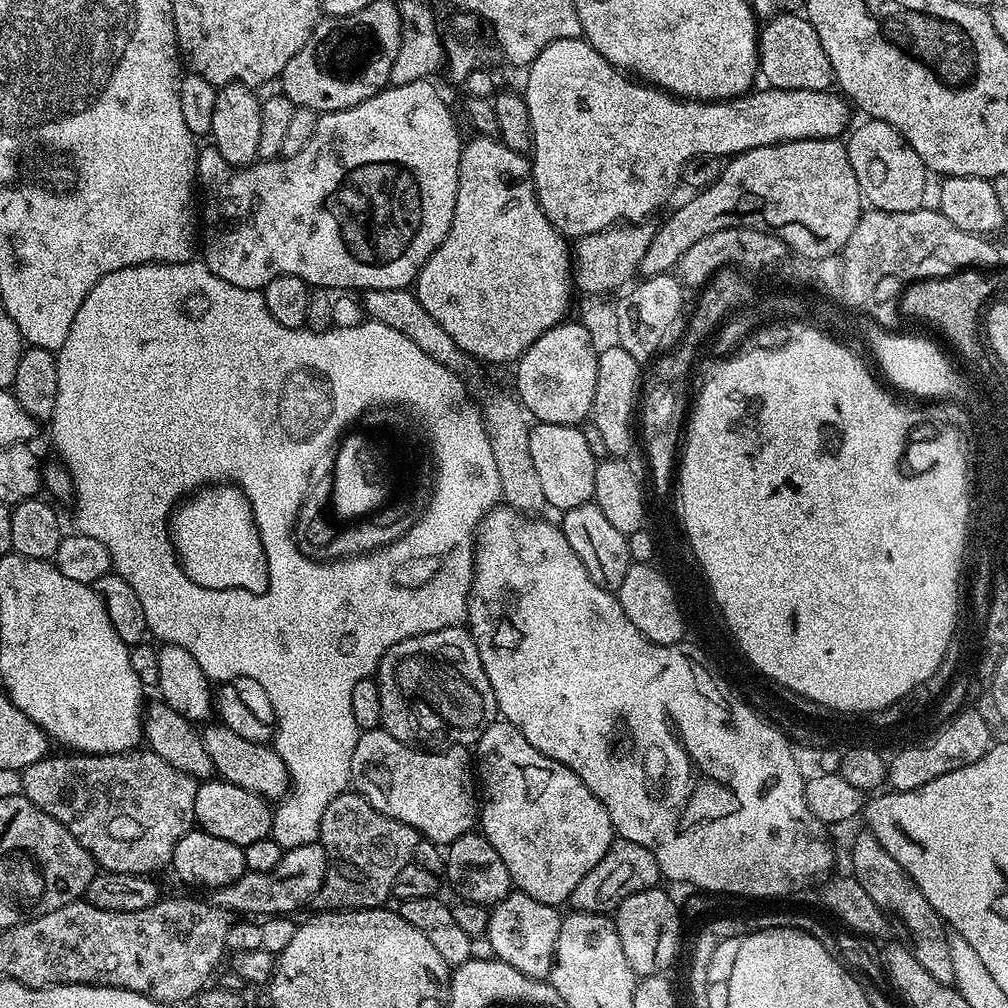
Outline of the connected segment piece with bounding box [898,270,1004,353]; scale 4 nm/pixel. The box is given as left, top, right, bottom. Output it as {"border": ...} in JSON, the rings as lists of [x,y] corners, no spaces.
{"border":[[[965,270],[957,272],[954,276],[933,276],[931,280],[918,280],[909,283],[903,289],[902,295],[898,301],[898,307],[908,316],[913,316],[916,320],[921,320],[924,324],[933,324],[950,343],[953,344],[955,351],[972,352],[972,324],[975,324],[976,308],[982,303],[993,299],[992,292],[1000,292],[1004,284],[996,276],[988,276],[984,270]]]}

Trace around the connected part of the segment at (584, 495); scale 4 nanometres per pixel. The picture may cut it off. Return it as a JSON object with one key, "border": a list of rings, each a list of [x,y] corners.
{"border":[[[533,423],[530,427],[530,454],[542,485],[544,503],[549,509],[557,508],[557,513],[563,514],[574,506],[593,503],[594,474],[598,462],[594,454],[590,454],[583,427]]]}

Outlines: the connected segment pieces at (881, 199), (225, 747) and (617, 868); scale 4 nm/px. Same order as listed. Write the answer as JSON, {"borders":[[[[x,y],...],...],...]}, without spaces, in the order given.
{"borders":[[[[871,118],[863,122],[865,124],[851,129],[846,140],[850,166],[854,166],[854,178],[858,178],[861,197],[867,203],[869,200],[872,203],[869,205],[878,212],[913,212],[925,207],[924,195],[928,192],[930,173],[922,158],[914,154],[894,126]]],[[[219,722],[212,723],[207,725],[208,729],[203,729],[202,735],[206,754],[210,754],[212,771],[219,779],[234,786],[242,786],[242,790],[250,790],[250,794],[258,794],[269,802],[279,802],[289,795],[288,771],[282,758],[276,753],[275,747],[250,742],[247,738],[234,734],[234,730],[230,730],[226,725]]],[[[617,839],[610,846],[610,850],[606,850],[602,862],[598,862],[598,866],[594,866],[594,870],[590,870],[590,874],[586,874],[586,878],[582,878],[578,886],[574,886],[570,904],[578,912],[612,914],[619,904],[630,898],[630,894],[657,887],[661,880],[660,867],[650,850],[629,840]]]]}

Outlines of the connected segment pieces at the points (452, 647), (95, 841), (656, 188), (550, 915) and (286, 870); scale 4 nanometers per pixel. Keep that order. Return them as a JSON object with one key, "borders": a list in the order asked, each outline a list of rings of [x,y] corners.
{"borders":[[[[467,627],[434,630],[430,634],[418,634],[414,638],[406,638],[406,642],[398,642],[398,646],[390,646],[386,654],[380,659],[378,669],[378,683],[382,698],[381,725],[385,732],[389,732],[398,742],[419,746],[425,750],[443,750],[449,746],[472,746],[479,740],[480,735],[495,724],[498,719],[498,709],[494,698],[494,686],[490,686],[490,678],[486,678],[486,670],[482,670],[482,658],[478,658],[478,646],[472,641],[472,633]]],[[[140,751],[115,752],[109,756],[49,754],[20,772],[22,795],[34,802],[38,810],[62,822],[105,872],[152,876],[167,869],[172,863],[174,846],[178,846],[180,839],[193,831],[196,824],[194,798],[198,781],[190,774],[182,774],[182,770],[174,770],[174,766],[158,758],[158,754]]],[[[583,38],[550,42],[550,46],[546,46],[546,50],[542,50],[542,54],[538,54],[538,58],[534,58],[534,62],[527,65],[526,72],[528,72],[528,81],[525,82],[524,88],[522,87],[522,95],[530,110],[530,130],[532,131],[530,179],[536,187],[536,197],[546,218],[566,238],[579,238],[595,232],[605,232],[613,224],[621,222],[647,221],[651,212],[658,211],[671,198],[672,191],[681,183],[683,167],[696,155],[731,158],[738,152],[754,150],[758,146],[778,144],[785,140],[834,140],[843,137],[850,128],[850,123],[848,124],[849,101],[835,91],[782,90],[764,86],[761,87],[761,92],[752,90],[731,100],[685,100],[679,96],[673,96],[671,92],[665,92],[663,88],[629,78],[621,69],[615,68],[609,60],[602,58],[602,54],[598,54],[598,50],[594,50],[594,46],[590,46]]],[[[509,892],[506,899],[495,905],[488,914],[486,935],[494,946],[495,959],[514,966],[514,970],[522,970],[522,974],[535,980],[551,977],[562,919],[560,911],[557,905],[538,902],[538,898],[530,898],[530,894],[525,892]]],[[[319,842],[290,848],[285,851],[278,866],[274,866],[274,870],[269,872],[245,871],[244,876],[238,878],[230,886],[215,889],[211,893],[210,900],[218,907],[228,909],[229,913],[239,914],[244,918],[296,914],[303,904],[311,905],[315,901],[317,894],[324,886],[329,863],[328,849],[323,848]]]]}

